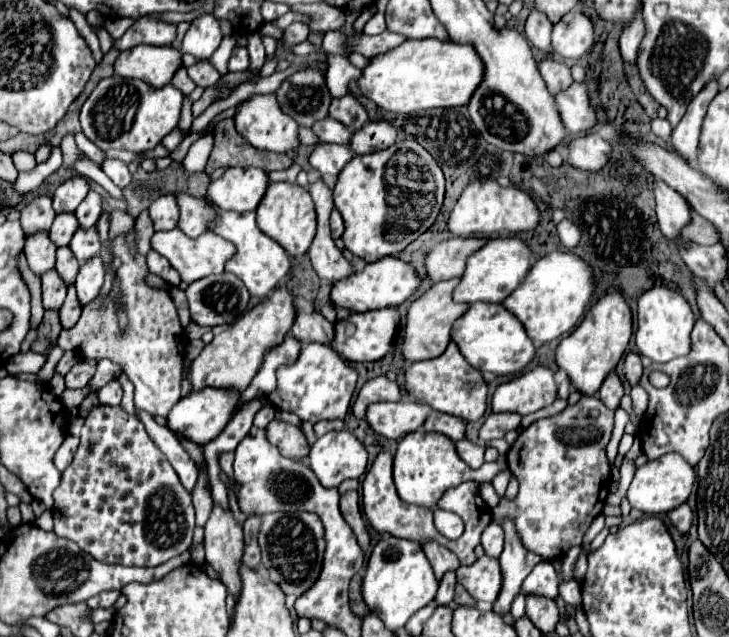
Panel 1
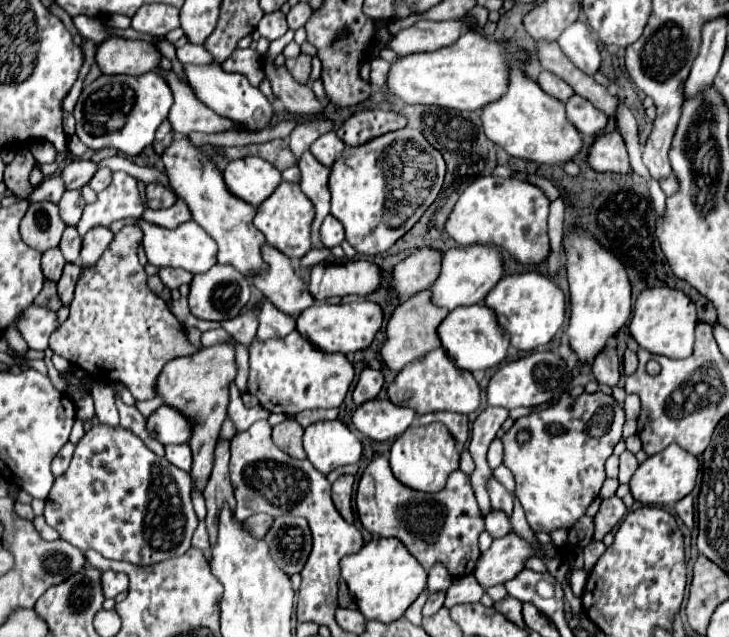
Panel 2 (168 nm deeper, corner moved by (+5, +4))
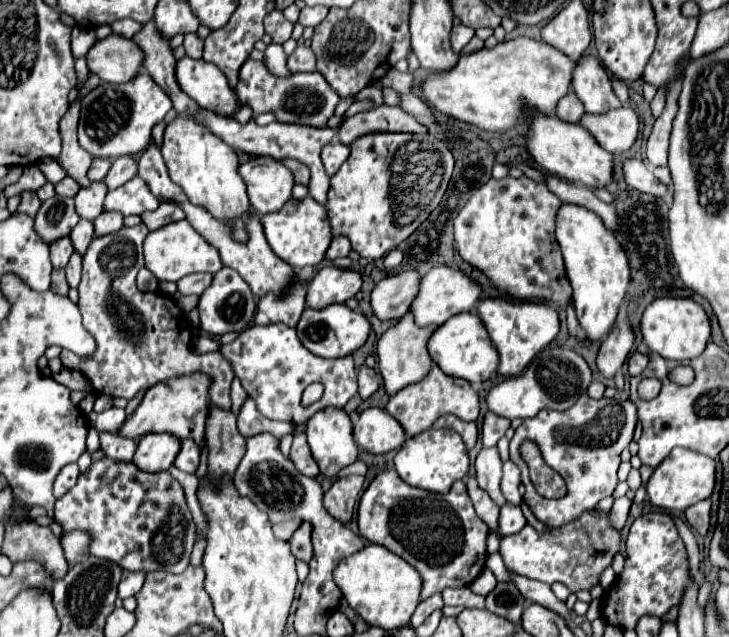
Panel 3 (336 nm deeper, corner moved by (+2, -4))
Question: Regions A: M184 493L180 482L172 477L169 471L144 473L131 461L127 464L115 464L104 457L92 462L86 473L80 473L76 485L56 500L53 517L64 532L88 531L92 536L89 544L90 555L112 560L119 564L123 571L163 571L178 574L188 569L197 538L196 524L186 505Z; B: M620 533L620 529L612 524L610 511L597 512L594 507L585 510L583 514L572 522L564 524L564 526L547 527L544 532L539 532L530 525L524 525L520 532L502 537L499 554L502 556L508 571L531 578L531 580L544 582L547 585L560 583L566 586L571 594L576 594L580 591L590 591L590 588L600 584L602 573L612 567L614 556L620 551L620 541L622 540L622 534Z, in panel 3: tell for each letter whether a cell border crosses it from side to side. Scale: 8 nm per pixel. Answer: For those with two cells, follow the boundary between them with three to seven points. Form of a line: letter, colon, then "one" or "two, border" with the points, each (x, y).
A: one
B: one

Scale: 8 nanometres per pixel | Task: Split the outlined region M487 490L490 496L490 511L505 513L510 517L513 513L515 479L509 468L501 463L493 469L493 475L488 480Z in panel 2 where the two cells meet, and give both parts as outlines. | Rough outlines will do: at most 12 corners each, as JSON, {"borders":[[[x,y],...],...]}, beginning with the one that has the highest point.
{"borders":[[[503,463],[493,469],[492,477],[514,495],[515,479]],[[495,477],[487,483],[490,511],[513,513],[514,495]]]}

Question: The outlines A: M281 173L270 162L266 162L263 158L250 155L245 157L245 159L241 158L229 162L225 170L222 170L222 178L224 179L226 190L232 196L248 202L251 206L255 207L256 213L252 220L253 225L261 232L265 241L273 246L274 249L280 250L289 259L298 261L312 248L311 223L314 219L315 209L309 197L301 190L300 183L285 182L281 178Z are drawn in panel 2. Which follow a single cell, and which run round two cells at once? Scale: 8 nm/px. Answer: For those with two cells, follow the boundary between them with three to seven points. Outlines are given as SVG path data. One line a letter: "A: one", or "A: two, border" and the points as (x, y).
A: two, border (282, 180), (269, 195), (256, 209)

